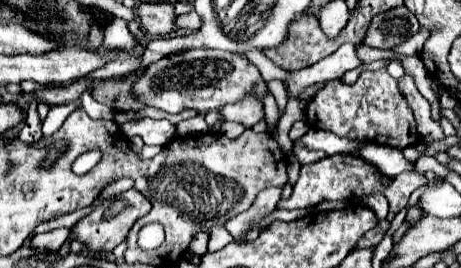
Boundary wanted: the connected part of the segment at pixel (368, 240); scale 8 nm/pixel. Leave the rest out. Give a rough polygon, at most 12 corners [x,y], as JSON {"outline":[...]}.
{"outline":[[379,221],[367,231],[355,249],[375,247],[381,243],[387,221]]}

